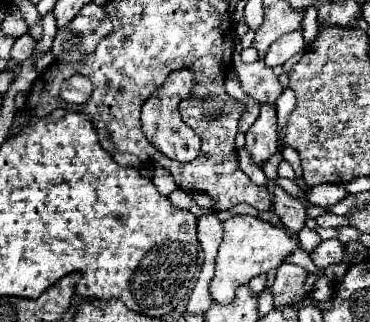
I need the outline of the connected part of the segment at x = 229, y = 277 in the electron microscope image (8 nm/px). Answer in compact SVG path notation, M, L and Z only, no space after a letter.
M234 215L224 221L224 237L218 247L216 257L216 275L210 281L210 295L216 303L232 303L234 291L238 285L246 285L252 277L268 273L286 261L298 249L298 241L292 239L282 227L262 221L250 215Z

